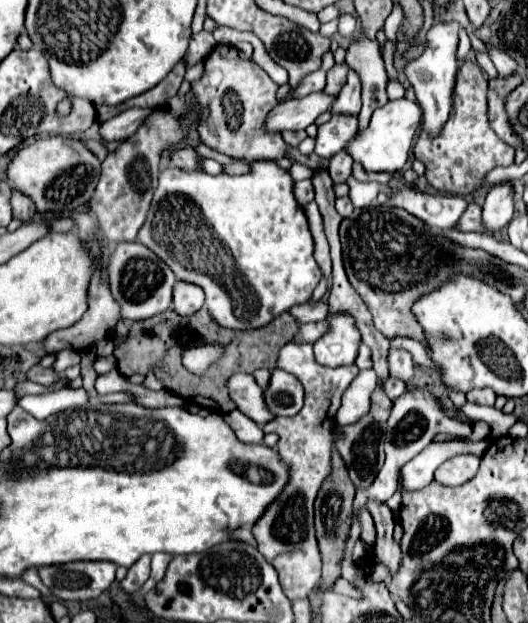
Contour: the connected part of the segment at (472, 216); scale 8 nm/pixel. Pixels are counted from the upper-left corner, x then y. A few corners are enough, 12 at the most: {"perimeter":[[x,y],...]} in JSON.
{"perimeter":[[469,203],[459,221],[459,231],[485,233],[481,207]]}

